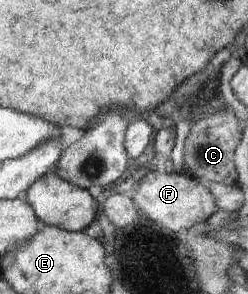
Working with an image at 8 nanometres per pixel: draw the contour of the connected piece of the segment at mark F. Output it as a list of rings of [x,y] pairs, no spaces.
[[[151,171],[143,175],[141,183],[130,195],[146,221],[149,223],[155,221],[157,225],[176,234],[182,234],[193,226],[207,223],[207,219],[219,210],[213,194],[202,181],[175,171],[171,173]]]

